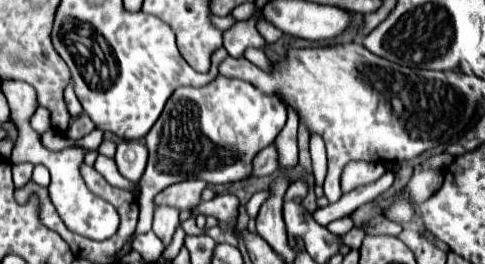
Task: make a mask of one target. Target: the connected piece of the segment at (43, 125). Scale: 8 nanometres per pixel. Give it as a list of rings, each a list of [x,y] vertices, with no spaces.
[[[37,108],[37,112],[35,112],[33,116],[31,116],[29,124],[31,124],[31,128],[33,128],[33,130],[37,130],[39,134],[43,134],[43,132],[51,130],[51,120],[49,120],[49,112],[47,112],[45,108]]]

